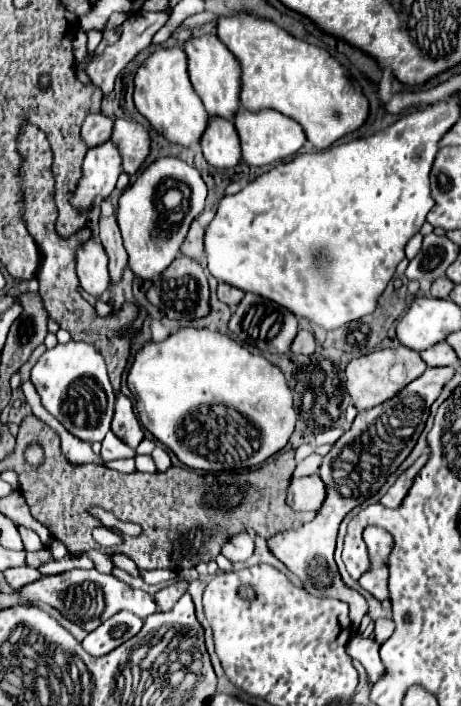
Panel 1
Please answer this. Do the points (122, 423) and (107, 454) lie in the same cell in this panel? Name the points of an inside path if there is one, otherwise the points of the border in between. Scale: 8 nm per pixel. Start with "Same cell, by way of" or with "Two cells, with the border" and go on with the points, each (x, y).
Two cells, with the border (111, 430), (116, 437), (119, 437), (126, 445), (136, 450)

